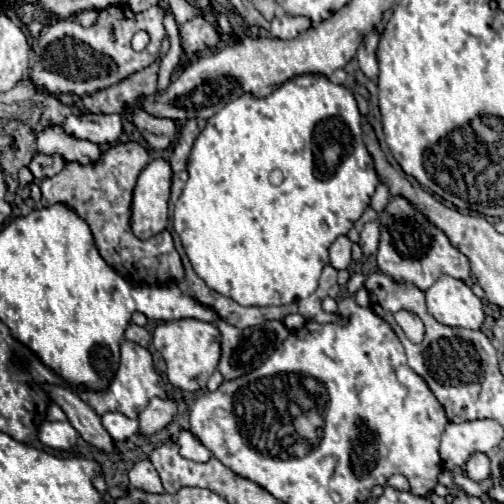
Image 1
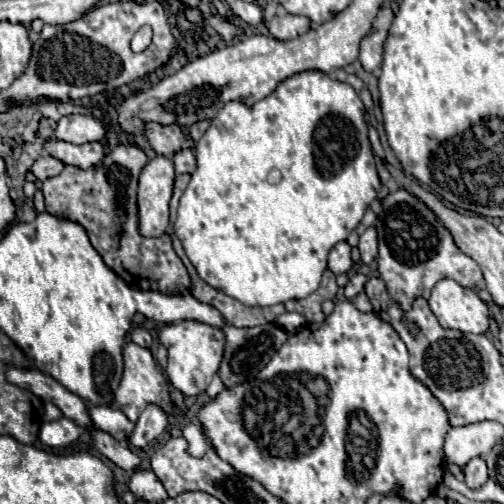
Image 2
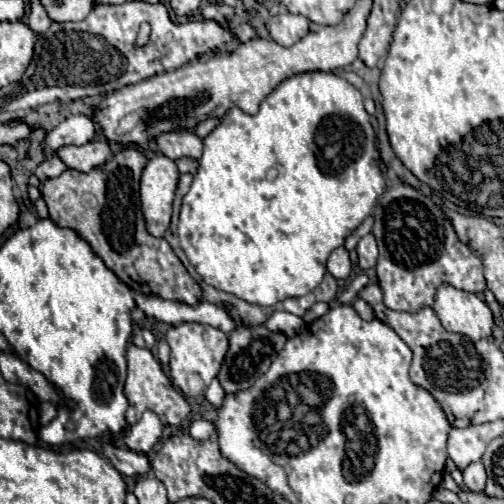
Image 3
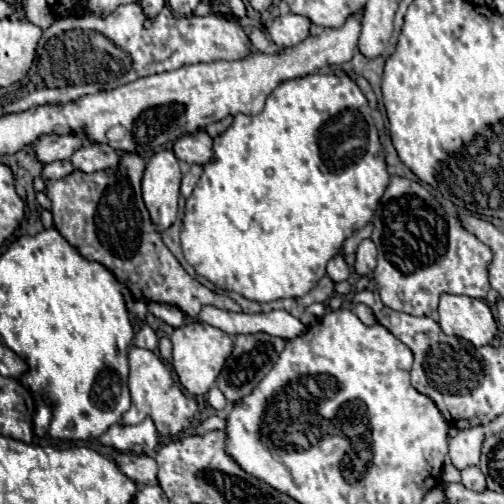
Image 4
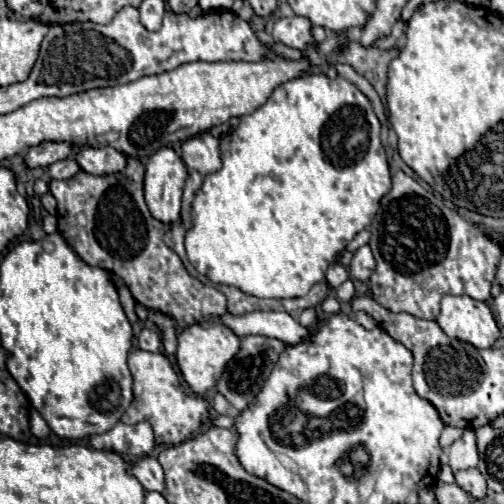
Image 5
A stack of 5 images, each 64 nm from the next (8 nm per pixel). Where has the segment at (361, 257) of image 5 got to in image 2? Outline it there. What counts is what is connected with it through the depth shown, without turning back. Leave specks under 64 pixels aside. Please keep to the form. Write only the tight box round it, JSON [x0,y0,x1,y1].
[358,228,378,264]

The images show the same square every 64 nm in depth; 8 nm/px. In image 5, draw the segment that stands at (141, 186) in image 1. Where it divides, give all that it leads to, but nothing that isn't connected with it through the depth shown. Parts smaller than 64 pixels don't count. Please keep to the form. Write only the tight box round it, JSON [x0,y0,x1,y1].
[144,146,188,222]

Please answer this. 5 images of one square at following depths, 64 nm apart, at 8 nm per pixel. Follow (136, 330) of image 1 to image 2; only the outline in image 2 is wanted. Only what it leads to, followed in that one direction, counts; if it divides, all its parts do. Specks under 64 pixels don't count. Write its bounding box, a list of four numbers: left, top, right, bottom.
[130,328,152,348]

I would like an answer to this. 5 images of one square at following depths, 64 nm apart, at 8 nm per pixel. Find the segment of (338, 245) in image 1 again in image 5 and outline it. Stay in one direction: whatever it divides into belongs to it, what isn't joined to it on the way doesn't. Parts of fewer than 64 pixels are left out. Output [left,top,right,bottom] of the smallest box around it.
[326,262,350,288]

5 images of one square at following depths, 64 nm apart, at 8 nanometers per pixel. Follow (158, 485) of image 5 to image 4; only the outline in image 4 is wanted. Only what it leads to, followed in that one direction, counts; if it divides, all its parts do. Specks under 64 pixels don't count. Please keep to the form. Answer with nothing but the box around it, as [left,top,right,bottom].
[112,452,158,486]

